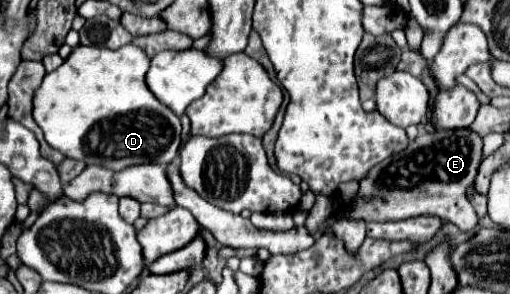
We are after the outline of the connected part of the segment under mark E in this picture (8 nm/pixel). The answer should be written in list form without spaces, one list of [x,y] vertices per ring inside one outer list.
[[[469,128],[441,130],[435,134],[419,130],[417,140],[413,140],[403,152],[383,160],[369,172],[359,186],[359,200],[343,214],[367,222],[431,214],[457,224],[461,230],[471,230],[477,224],[477,214],[467,200],[467,188],[475,182],[481,158],[483,138]]]

